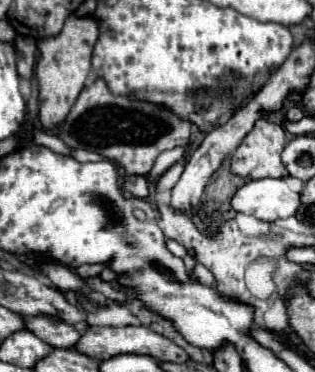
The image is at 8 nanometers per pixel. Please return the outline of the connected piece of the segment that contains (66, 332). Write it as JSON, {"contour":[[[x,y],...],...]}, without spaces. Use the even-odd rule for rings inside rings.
{"contour":[[[47,315],[27,317],[27,329],[39,335],[39,339],[47,339],[47,343],[57,349],[73,349],[81,337],[81,333],[73,325],[59,319],[51,319]]]}

